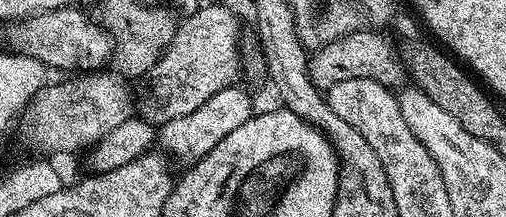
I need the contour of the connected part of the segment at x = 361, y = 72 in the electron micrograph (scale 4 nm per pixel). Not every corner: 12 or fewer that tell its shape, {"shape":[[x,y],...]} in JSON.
{"shape":[[372,28],[311,51],[308,75],[321,92],[369,78],[403,87],[397,43]]}

